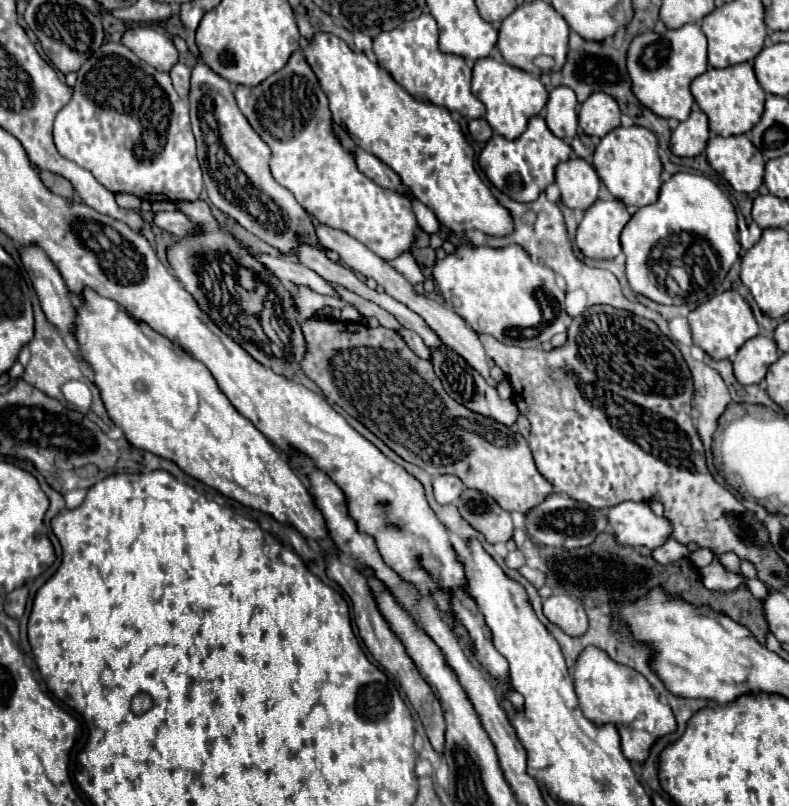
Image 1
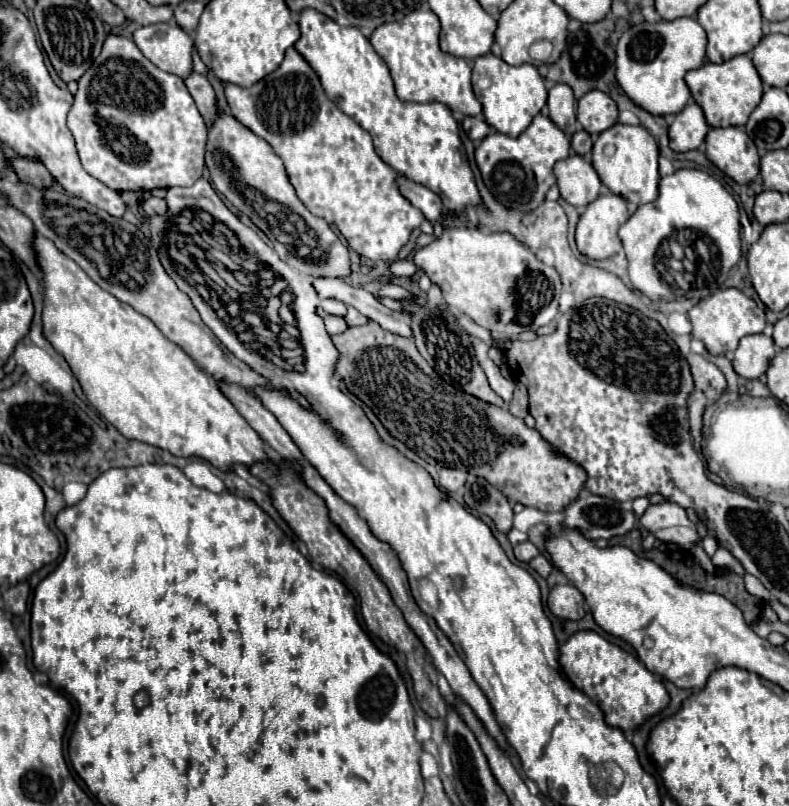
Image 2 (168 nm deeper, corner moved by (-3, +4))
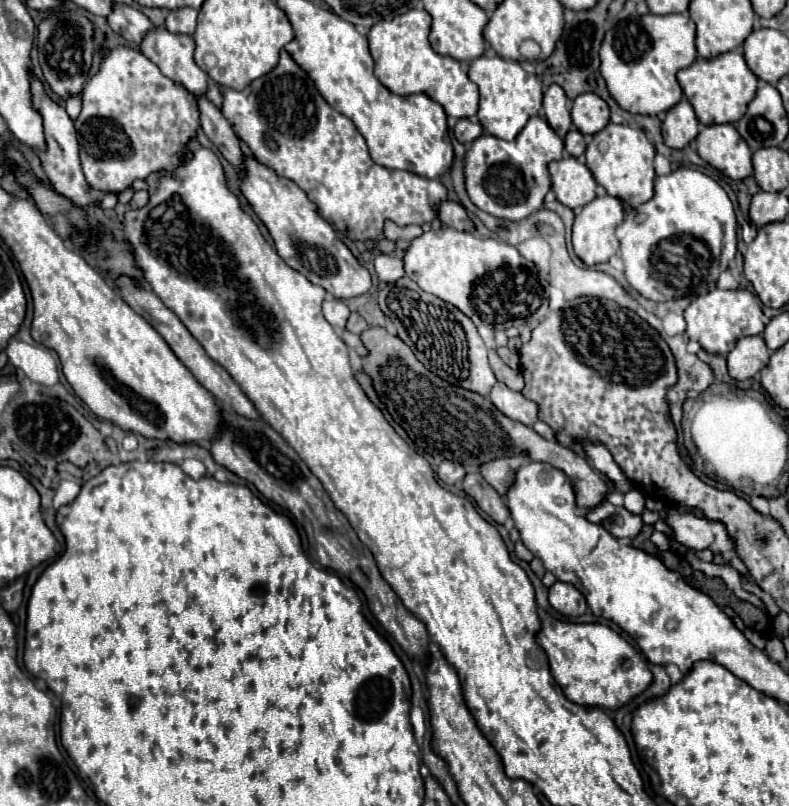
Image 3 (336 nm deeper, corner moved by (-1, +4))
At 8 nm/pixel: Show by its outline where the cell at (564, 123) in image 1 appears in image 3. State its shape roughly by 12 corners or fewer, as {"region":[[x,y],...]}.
{"region":[[551,84],[543,96],[549,126],[563,138],[571,112],[561,86]]}

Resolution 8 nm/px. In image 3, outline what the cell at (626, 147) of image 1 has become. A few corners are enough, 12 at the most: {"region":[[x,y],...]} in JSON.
{"region":[[609,122],[587,168],[633,208],[651,200],[655,148],[641,128]]}

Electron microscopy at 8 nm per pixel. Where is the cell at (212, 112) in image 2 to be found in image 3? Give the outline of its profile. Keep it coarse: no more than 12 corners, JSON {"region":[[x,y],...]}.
{"region":[[205,94],[197,96],[203,132],[235,168],[239,138],[221,110]]}

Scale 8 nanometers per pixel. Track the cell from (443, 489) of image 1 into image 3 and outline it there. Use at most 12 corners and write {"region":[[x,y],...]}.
{"region":[[443,460],[437,468],[445,484],[463,480],[465,468]]}

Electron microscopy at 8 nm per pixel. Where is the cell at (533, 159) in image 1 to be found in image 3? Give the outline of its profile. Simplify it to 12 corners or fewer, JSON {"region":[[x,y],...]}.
{"region":[[539,116],[511,142],[483,134],[465,156],[467,192],[523,220],[551,188],[563,140]]}

